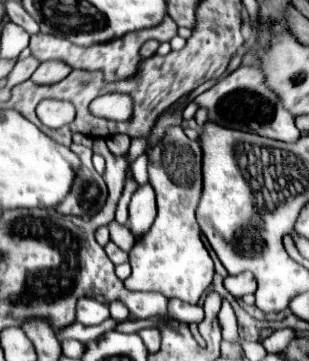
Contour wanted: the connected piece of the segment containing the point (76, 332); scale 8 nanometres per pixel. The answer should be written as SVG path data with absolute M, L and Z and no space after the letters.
M112 316L108 320L104 320L104 324L98 324L98 326L84 326L80 322L74 322L68 328L64 328L64 332L60 332L58 340L62 342L64 338L76 338L80 342L88 342L88 340L96 340L98 336L102 336L108 330L114 330L114 326L118 326L118 322Z

